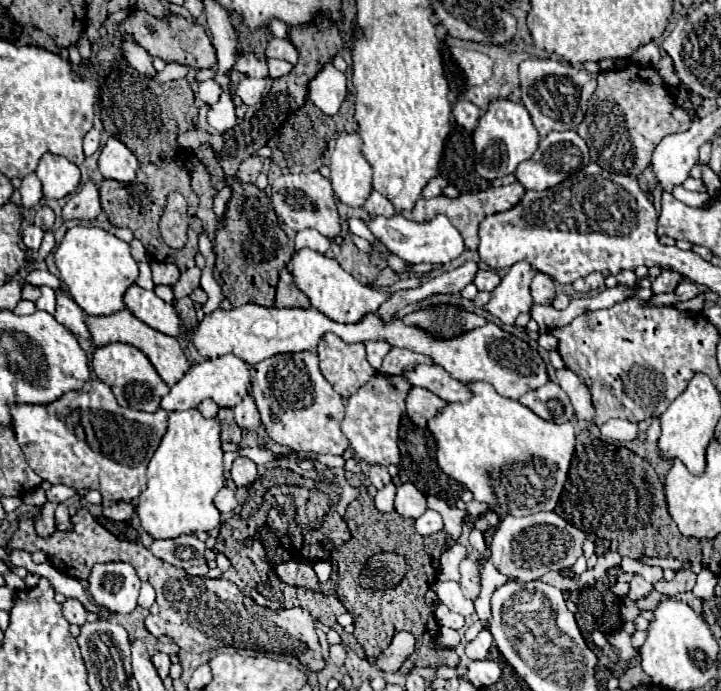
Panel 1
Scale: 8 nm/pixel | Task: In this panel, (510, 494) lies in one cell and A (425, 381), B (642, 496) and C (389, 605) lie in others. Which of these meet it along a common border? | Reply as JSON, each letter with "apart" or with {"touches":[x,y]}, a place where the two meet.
{"A":{"touches":[464,401]},"B":{"touches":[559,495]},"C":"apart"}

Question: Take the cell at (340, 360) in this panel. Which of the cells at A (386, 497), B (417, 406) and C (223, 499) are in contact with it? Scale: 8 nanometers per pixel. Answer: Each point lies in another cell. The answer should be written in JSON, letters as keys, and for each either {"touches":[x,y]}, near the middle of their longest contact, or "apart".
{"A":"apart","B":"apart","C":"apart"}

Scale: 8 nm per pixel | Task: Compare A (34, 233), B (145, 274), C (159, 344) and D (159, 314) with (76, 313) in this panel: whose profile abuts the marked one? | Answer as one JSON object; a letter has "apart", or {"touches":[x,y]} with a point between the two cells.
{"A":"apart","B":"apart","C":{"touches":[87,327]},"D":"apart"}

